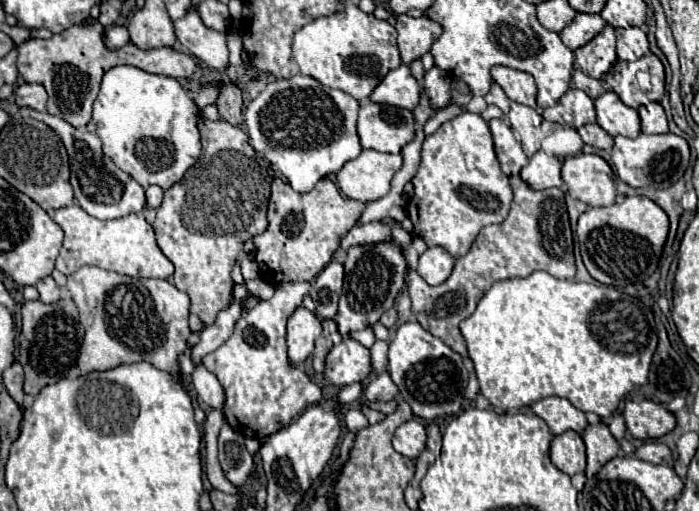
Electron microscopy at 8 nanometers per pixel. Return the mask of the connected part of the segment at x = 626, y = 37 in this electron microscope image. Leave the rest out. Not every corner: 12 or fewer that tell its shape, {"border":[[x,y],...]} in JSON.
{"border":[[616,29],[618,59],[636,61],[648,53],[646,31]]}

